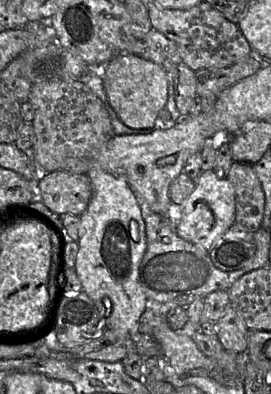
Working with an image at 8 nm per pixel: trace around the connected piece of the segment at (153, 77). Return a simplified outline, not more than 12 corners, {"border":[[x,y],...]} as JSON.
{"border":[[121,53],[102,67],[109,104],[152,129],[167,103],[166,70]]}

